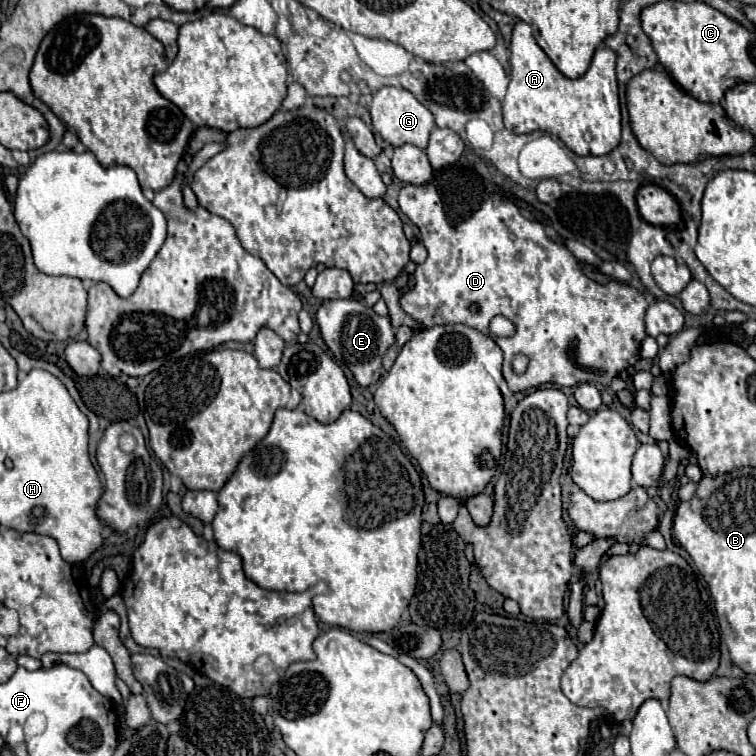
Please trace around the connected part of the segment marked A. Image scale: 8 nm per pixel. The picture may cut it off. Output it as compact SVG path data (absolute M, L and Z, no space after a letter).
M517 22L513 28L513 40L511 40L511 82L507 88L507 96L503 100L503 122L509 130L519 134L529 134L535 130L547 132L551 136L557 136L563 140L563 144L575 152L577 156L605 156L611 150L619 146L621 140L621 114L619 114L619 94L617 76L617 52L601 46L595 50L595 56L591 60L589 70L577 78L565 78L555 64L549 60L549 56L541 50L541 46L533 38L533 30L527 22Z

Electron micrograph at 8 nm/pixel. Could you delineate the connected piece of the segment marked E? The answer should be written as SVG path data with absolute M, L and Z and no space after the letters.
M355 298L347 300L327 300L317 310L317 324L321 328L321 336L335 356L337 362L345 362L347 368L353 372L359 386L367 388L375 384L381 376L381 358L385 350L395 342L393 326L389 318L379 316L373 312L373 308L365 306L363 302Z

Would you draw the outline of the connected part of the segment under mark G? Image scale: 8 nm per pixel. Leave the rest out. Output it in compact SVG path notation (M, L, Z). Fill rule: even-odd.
M385 86L373 94L373 102L369 106L371 118L373 118L373 128L381 134L381 138L391 144L391 146L403 146L403 144L413 144L421 150L427 148L429 134L435 128L435 118L433 114L405 88L395 88L395 86Z

